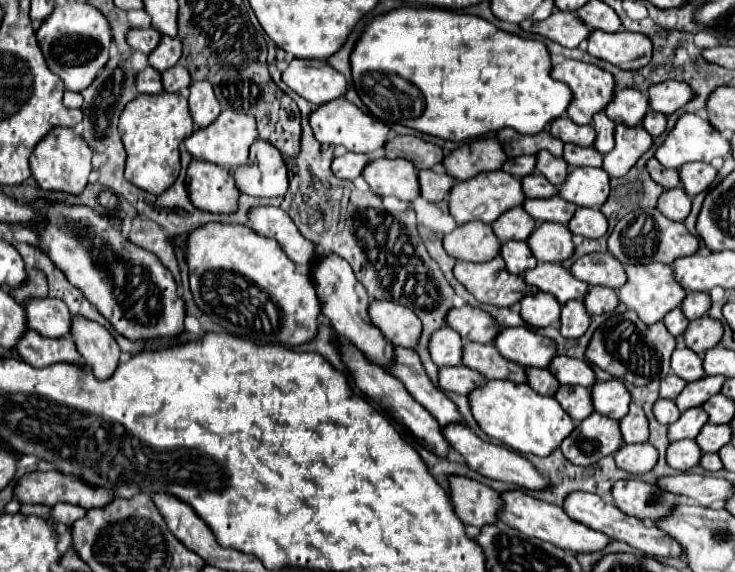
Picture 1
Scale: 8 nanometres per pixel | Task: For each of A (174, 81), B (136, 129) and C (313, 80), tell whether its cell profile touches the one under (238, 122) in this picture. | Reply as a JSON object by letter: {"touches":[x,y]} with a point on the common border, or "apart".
{"A":"apart","B":{"touches":[188,135]},"C":"apart"}

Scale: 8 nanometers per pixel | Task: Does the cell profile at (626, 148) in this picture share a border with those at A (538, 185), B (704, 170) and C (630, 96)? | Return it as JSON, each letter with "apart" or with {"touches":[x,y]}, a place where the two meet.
{"A":"apart","B":"apart","C":{"touches":[628,125]}}

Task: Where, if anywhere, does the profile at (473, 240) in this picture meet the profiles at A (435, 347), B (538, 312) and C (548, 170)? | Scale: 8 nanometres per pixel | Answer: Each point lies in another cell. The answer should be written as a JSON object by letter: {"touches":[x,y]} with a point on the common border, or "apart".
{"A":"apart","B":"apart","C":"apart"}

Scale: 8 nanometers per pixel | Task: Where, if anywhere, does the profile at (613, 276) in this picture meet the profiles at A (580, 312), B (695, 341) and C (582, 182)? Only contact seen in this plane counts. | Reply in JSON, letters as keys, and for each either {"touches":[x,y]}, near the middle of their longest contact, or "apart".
{"A":"apart","B":"apart","C":"apart"}

